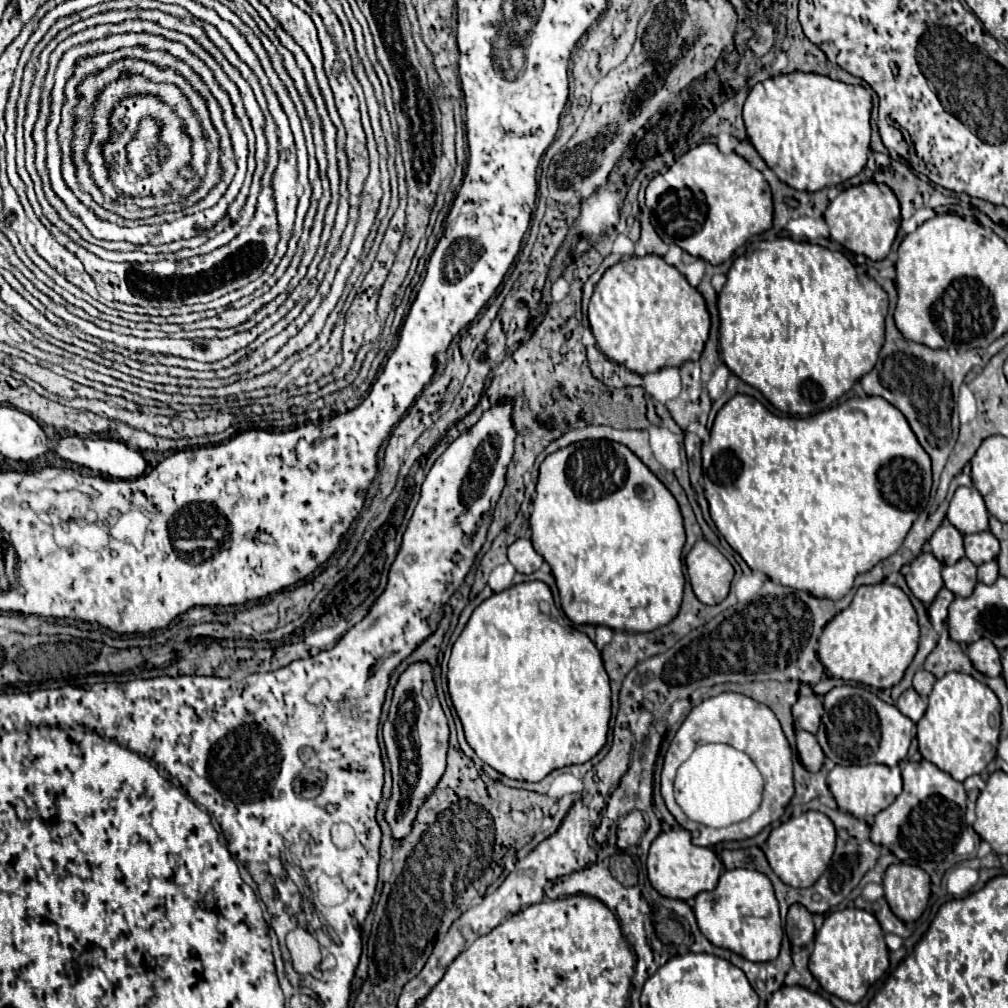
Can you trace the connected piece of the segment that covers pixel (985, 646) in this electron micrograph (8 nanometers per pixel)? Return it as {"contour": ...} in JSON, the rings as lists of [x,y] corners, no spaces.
{"contour":[[[977,640],[969,644],[967,656],[973,662],[973,666],[985,674],[985,676],[999,676],[1001,674],[1001,660],[999,660],[999,650],[993,646],[991,640]]]}

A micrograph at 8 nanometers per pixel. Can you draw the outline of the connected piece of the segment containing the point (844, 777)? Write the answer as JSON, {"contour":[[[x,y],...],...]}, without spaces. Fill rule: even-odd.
{"contour":[[[883,764],[835,766],[827,776],[827,784],[841,812],[853,814],[855,818],[865,818],[885,810],[901,794],[901,772],[899,772],[899,766],[889,768]]]}

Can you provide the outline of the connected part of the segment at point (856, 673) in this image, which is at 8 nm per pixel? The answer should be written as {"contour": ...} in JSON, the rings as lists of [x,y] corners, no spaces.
{"contour":[[[881,582],[875,586],[861,586],[853,602],[823,628],[823,634],[819,638],[817,656],[831,676],[841,678],[845,682],[859,682],[871,688],[885,690],[901,682],[907,666],[911,664],[917,652],[917,642],[919,642],[919,626],[917,626],[917,612],[911,600],[901,588]]]}

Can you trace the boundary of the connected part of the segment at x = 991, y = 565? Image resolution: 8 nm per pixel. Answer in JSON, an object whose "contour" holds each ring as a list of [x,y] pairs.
{"contour":[[[995,560],[981,564],[977,570],[977,580],[983,584],[993,584],[997,580],[997,576],[999,576],[999,566]]]}

